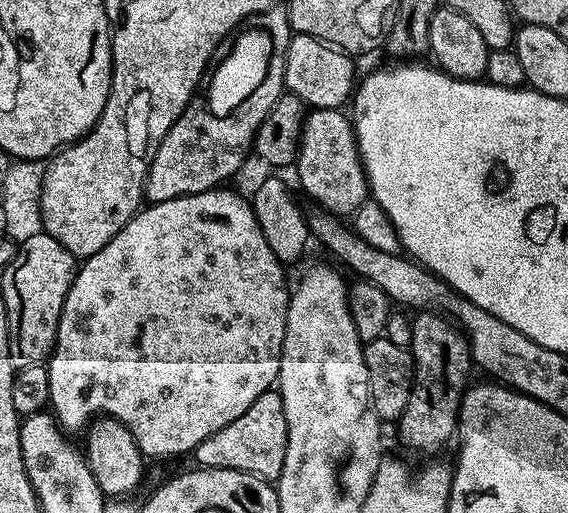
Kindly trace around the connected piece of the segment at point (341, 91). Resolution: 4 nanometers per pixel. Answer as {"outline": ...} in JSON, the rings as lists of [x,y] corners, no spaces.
{"outline":[[[294,33],[286,41],[286,54],[284,56],[285,88],[302,100],[310,109],[342,109],[351,100],[352,90],[356,85],[354,65],[351,54],[343,53],[324,41],[318,41],[312,35]]]}

